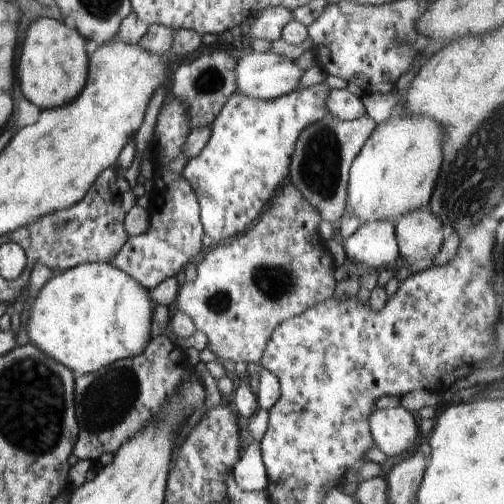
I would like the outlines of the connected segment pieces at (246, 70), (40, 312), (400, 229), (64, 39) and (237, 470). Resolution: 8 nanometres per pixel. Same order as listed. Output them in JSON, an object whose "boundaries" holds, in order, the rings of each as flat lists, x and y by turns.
{"boundaries":[[[253,51,237,61,234,74,238,92,258,100,272,100,298,89,304,70,286,56]],[[111,262,79,264,53,277,40,287,28,310,26,332,29,342,50,358,70,368,75,375,96,372,117,360,138,356,146,350,152,334,152,317,156,304,149,291,137,280]],[[427,207,405,214,395,224,399,254,406,260,433,260,446,234,442,223]],[[38,18,26,30,26,38,20,54,20,86,24,96,40,110,60,108,80,96,88,78,89,58,85,40,76,29,70,29,64,21]],[[255,439,234,466,233,474,243,491,261,491,268,486,268,473,262,460,261,444]]]}

